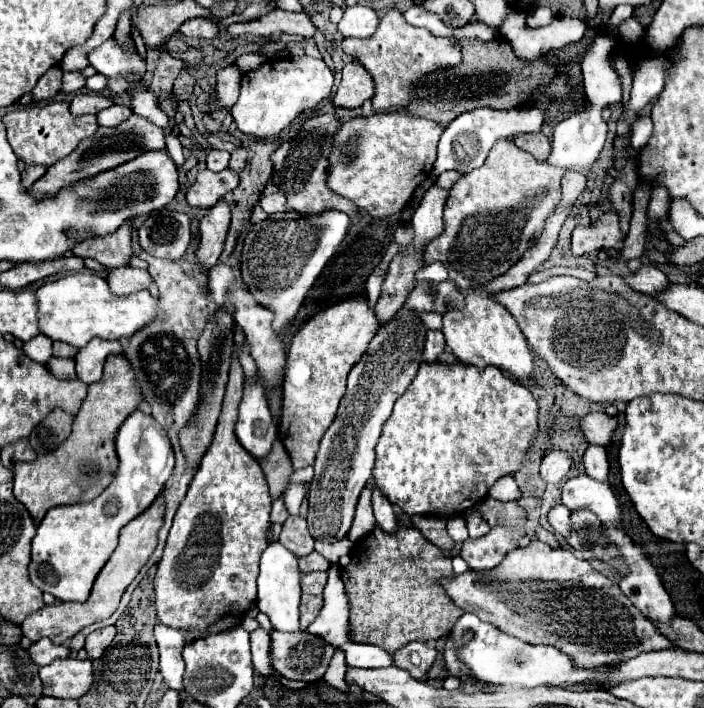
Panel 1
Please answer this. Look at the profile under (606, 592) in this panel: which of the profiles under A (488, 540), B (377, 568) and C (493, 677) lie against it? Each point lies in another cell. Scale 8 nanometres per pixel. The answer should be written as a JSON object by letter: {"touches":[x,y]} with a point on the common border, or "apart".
{"A":{"touches":[493,567]},"B":{"touches":[448,595]},"C":{"touches":[535,644]}}

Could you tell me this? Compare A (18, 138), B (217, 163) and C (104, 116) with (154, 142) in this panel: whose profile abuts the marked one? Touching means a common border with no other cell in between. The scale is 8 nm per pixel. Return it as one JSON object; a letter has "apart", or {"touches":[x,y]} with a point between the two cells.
{"A":{"touches":[74,148]},"B":"apart","C":{"touches":[116,125]}}

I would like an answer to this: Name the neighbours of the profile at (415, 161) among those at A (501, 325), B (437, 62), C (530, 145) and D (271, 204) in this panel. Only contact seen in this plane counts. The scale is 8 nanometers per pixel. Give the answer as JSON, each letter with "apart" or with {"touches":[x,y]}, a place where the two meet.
{"A":"apart","B":{"touches":[389,111]},"C":"apart","D":"apart"}

